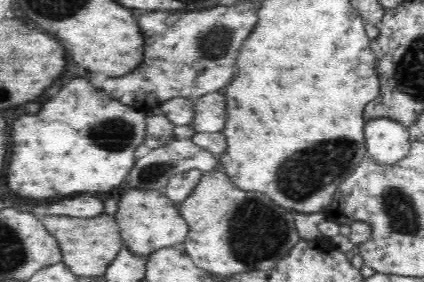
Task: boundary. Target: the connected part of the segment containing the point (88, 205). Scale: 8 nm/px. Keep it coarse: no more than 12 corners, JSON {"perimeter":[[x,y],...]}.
{"perimeter":[[92,194],[36,205],[36,215],[64,214],[89,218],[104,212]]}

